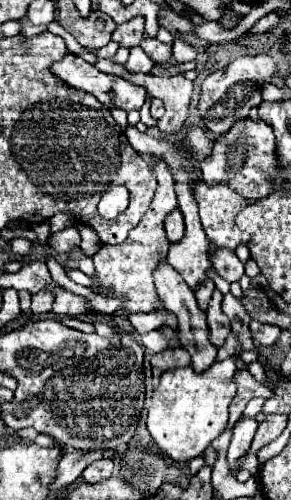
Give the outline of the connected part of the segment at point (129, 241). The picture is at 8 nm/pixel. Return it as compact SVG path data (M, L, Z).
M158 160L152 172L154 172L154 178L158 180L158 190L148 212L142 216L140 224L128 234L128 238L122 244L116 244L116 246L106 244L94 256L94 266L96 266L96 276L98 276L98 280L94 280L94 292L118 298L124 304L124 308L130 312L154 312L156 304L162 306L154 288L152 272L168 254L164 218L176 208L176 192L174 192L172 172L168 170L168 164L164 160Z

